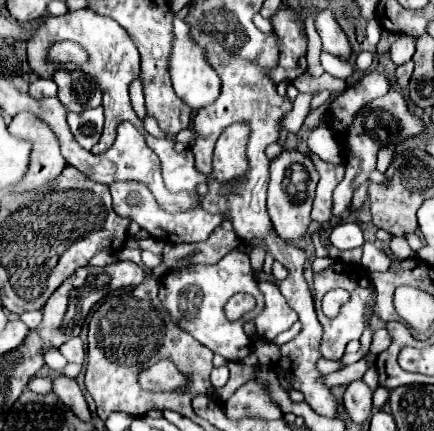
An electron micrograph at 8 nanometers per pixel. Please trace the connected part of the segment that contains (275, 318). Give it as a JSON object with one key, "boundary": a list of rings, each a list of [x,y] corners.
{"boundary":[[[260,282],[260,290],[262,290],[264,298],[266,298],[266,310],[254,320],[256,322],[256,330],[258,330],[260,338],[274,340],[280,332],[288,330],[298,320],[298,316],[286,304],[286,300],[280,294],[276,284]]]}

